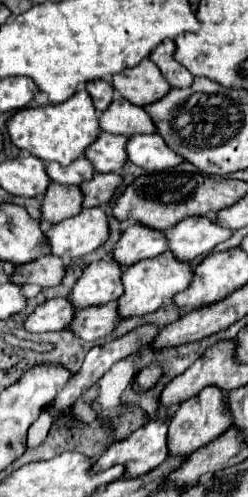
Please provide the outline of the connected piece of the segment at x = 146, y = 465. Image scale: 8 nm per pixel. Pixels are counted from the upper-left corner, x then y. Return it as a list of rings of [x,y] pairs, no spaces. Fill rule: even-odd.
[[[161,418],[161,420],[149,420],[147,424],[143,424],[141,428],[137,428],[131,436],[111,444],[91,466],[91,472],[103,472],[105,468],[111,468],[113,464],[125,464],[125,472],[121,478],[125,476],[143,476],[145,472],[151,472],[153,468],[157,468],[157,464],[163,464],[167,458],[167,422],[169,418]]]

